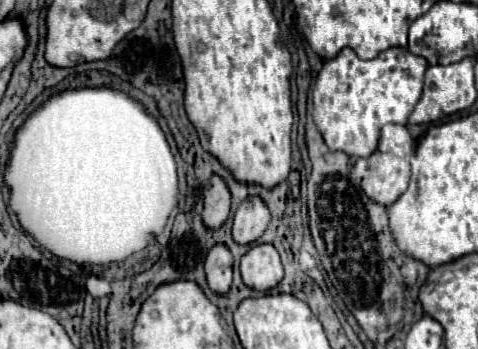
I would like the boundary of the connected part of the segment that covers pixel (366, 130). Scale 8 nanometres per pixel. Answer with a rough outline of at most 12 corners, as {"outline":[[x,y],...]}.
{"outline":[[406,48],[326,60],[312,118],[332,152],[370,156],[406,124],[428,62]]}

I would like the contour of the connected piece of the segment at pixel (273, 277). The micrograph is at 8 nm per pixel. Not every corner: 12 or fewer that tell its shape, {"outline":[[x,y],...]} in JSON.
{"outline":[[268,242],[242,256],[244,284],[270,290],[284,276],[280,254]]}

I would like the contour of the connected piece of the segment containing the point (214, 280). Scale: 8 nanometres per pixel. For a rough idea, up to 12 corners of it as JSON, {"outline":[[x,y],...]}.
{"outline":[[224,244],[210,248],[206,278],[214,292],[232,284],[232,252]]}

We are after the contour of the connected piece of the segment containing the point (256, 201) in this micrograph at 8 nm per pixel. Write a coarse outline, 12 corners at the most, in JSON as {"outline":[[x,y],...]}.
{"outline":[[246,198],[234,216],[238,244],[256,242],[270,224],[262,198]]}

